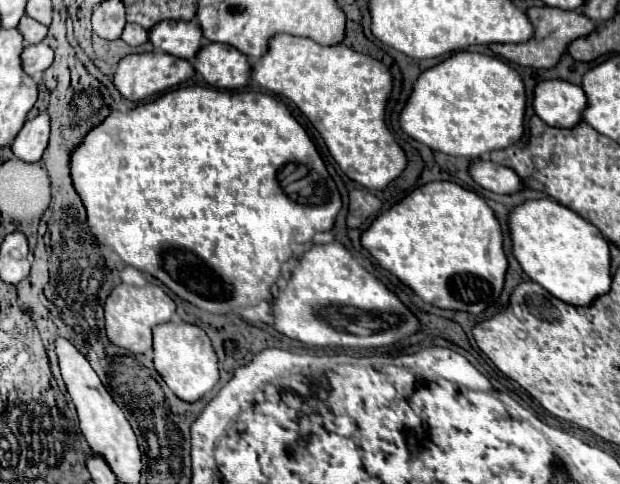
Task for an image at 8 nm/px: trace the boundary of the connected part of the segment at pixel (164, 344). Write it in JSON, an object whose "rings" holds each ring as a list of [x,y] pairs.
{"rings":[[[166,322],[154,326],[154,368],[164,378],[168,388],[186,402],[200,400],[216,386],[220,378],[218,356],[212,348],[210,338],[200,326],[188,322]]]}

